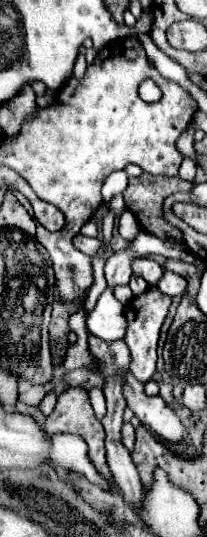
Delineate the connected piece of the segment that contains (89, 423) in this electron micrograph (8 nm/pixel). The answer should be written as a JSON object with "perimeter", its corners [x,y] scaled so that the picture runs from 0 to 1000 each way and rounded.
{"perimeter":[[[338,721],[338,724],[300,728],[280,736],[280,750],[271,750],[251,773],[232,773],[232,780],[222,780],[213,799],[242,810],[251,806],[386,810],[435,832],[435,851],[444,851],[464,873],[483,873],[483,881],[502,881],[502,888],[522,888],[541,896],[531,873],[512,866],[502,799],[444,765],[415,724]]]}

